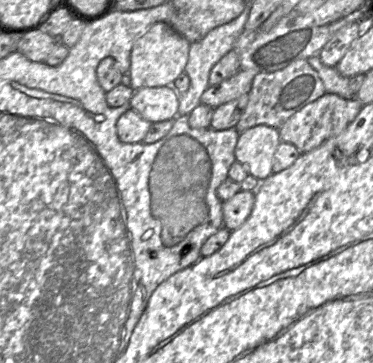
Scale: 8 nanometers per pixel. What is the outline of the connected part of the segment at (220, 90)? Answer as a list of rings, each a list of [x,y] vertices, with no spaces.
[[[240,70],[217,85],[209,86],[201,96],[201,103],[213,108],[247,95],[256,74]]]

